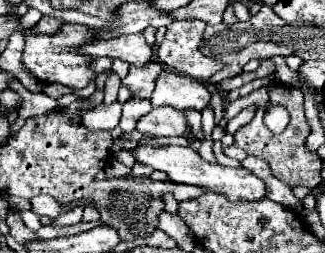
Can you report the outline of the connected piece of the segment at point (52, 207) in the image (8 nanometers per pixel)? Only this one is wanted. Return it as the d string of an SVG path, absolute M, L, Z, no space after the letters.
M36 195L30 199L30 203L32 203L32 207L30 207L32 213L36 213L38 217L50 217L50 219L56 219L58 215L70 211L76 205L84 205L84 201L74 201L70 205L62 205L60 201L56 201L50 195Z

